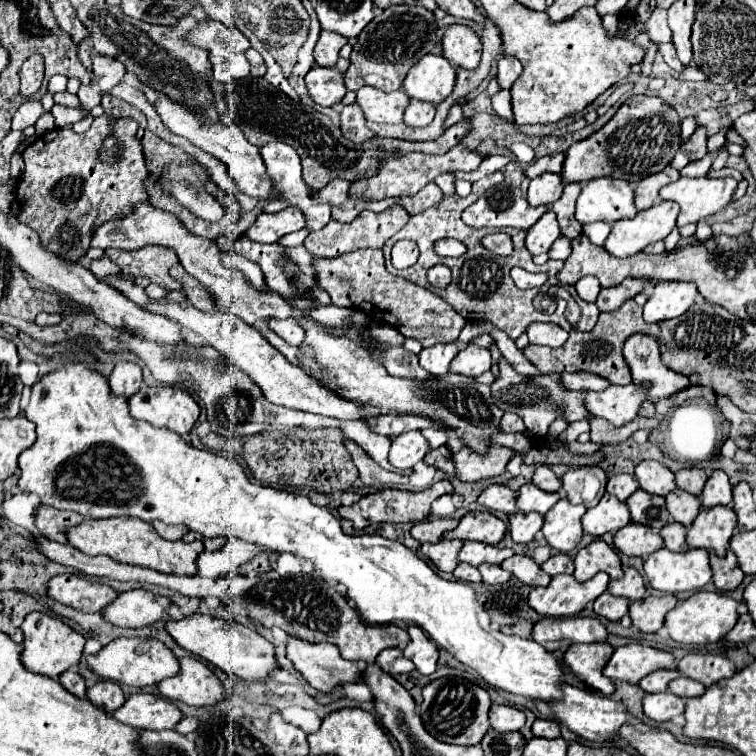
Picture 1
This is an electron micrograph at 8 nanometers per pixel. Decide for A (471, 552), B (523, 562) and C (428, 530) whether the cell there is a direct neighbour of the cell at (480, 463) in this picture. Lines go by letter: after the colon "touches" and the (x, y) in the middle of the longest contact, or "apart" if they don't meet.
A: apart
B: apart
C: apart

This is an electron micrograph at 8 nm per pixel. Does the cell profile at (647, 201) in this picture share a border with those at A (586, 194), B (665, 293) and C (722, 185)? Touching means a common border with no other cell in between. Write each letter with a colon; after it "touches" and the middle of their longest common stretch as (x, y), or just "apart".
A: touches (634, 199)
B: apart
C: touches (665, 185)

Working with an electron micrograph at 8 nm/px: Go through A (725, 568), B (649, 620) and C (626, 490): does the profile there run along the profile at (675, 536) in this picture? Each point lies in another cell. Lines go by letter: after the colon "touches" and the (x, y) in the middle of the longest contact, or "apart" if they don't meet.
A: apart
B: apart
C: apart

